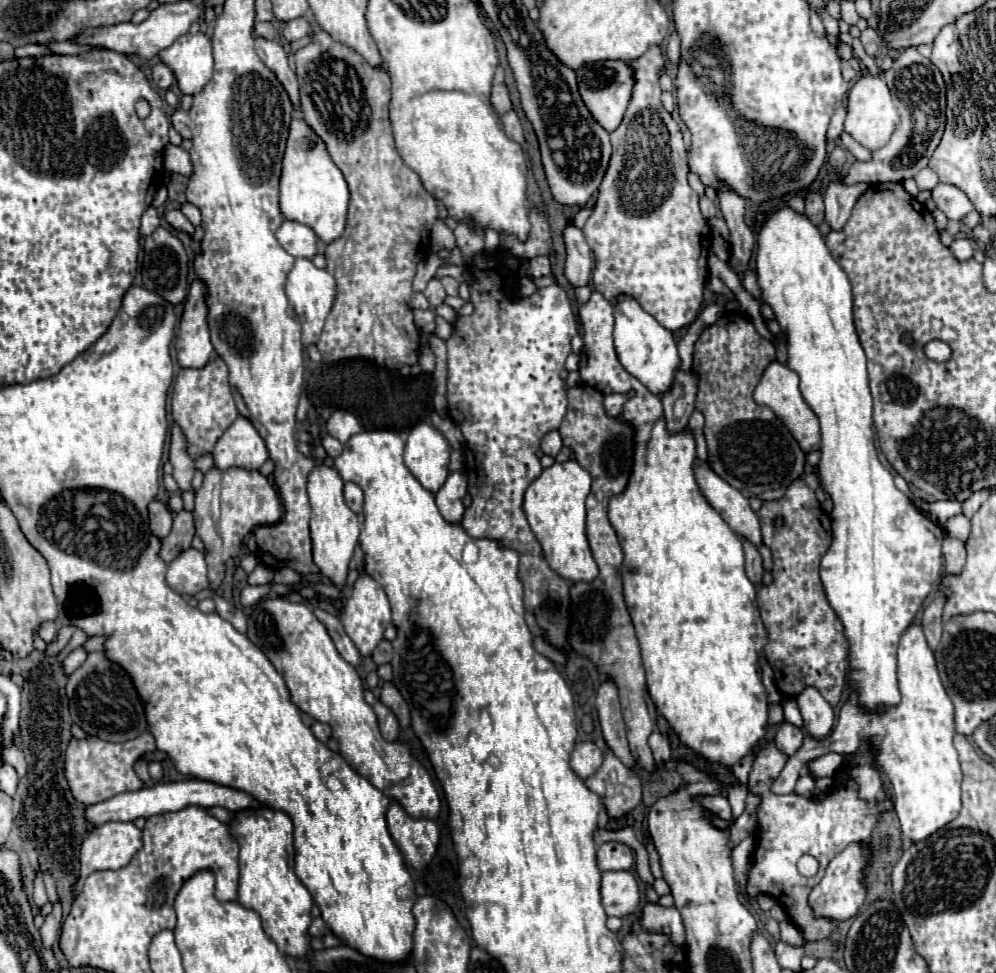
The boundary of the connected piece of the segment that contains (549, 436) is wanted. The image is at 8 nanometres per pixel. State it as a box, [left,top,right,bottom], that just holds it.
[542,429,562,457]

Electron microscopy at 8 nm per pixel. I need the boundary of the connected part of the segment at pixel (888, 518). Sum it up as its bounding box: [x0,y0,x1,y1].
[756,207,944,709]

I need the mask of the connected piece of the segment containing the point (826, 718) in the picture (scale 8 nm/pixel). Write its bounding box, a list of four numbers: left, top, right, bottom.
[798,687,834,737]

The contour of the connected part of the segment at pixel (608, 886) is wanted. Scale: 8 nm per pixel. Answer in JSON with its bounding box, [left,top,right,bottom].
[600,871,640,917]

